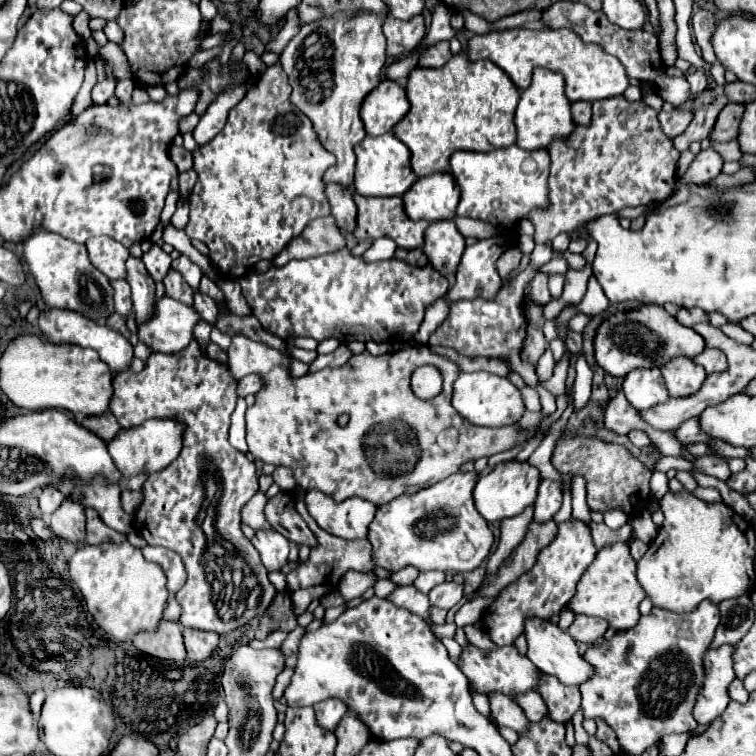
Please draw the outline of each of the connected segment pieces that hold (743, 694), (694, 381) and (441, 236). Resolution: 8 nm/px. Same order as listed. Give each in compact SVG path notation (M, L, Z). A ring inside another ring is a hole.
M735 678L735 680L729 684L727 692L729 692L729 698L735 700L735 702L745 702L747 696L749 696L749 692L745 690L745 686L743 686L743 682L741 682L739 678Z
M689 358L673 360L665 366L661 366L661 372L663 372L671 398L693 396L695 392L699 392L699 388L703 386L703 382L707 378L705 368L693 364L693 360L689 360Z
M439 220L437 224L431 224L427 228L423 252L429 258L429 264L443 276L457 272L463 250L465 238L461 236L453 220Z

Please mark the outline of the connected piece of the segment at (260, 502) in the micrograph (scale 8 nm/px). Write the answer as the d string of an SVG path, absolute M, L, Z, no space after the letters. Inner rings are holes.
M257 492L257 496L253 496L253 500L249 500L249 504L243 508L243 522L247 522L253 530L269 528L269 522L265 520L263 514L265 504L267 504L267 496L263 492Z

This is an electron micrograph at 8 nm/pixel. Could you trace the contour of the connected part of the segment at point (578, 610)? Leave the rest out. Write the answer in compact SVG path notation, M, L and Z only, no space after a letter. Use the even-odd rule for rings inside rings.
M625 542L613 544L603 548L591 568L587 568L585 576L581 576L577 584L577 592L571 600L571 610L575 614L585 614L585 616L597 616L607 620L609 628L613 630L629 630L633 624L639 622L639 604L645 598L645 592L641 592L641 586L637 584L637 564L629 554L629 546Z

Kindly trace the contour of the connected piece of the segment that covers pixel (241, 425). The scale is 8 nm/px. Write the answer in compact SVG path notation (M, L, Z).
M239 398L237 402L237 408L231 416L231 430L229 430L229 442L239 450L239 452L247 452L246 442L246 421L245 412L247 410L247 404L243 398Z

